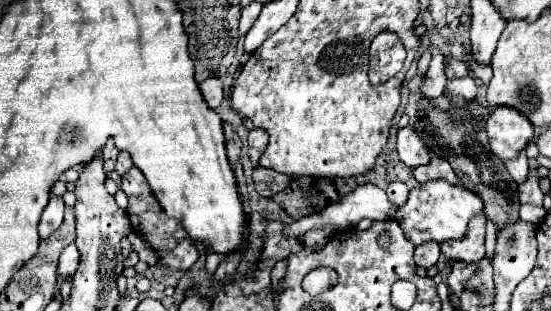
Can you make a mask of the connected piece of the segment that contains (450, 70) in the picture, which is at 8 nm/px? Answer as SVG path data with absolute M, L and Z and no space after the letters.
M452 58L450 66L446 68L446 76L448 76L450 80L452 80L452 78L464 78L464 76L468 76L468 66L466 66L464 62L458 62L458 60Z

